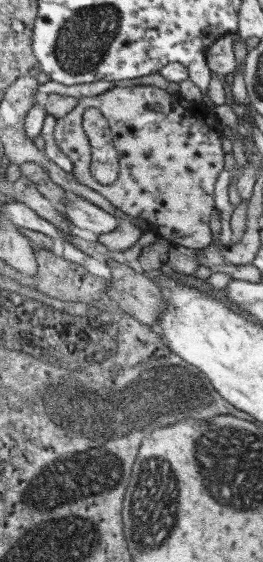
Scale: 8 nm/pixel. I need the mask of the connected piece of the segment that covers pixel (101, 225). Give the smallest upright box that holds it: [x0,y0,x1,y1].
[62,191,119,235]

